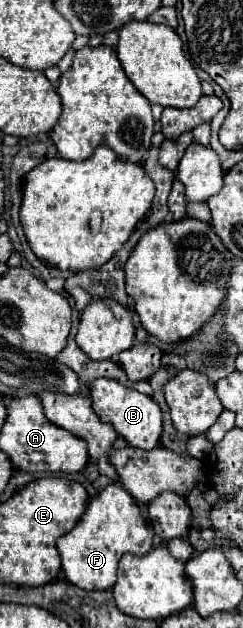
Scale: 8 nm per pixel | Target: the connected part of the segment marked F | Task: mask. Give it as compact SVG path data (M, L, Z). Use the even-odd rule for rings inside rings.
M107 485L95 495L71 533L57 539L65 577L83 589L109 589L117 579L117 563L123 553L145 555L153 549L153 531L141 517L135 499L119 485Z

